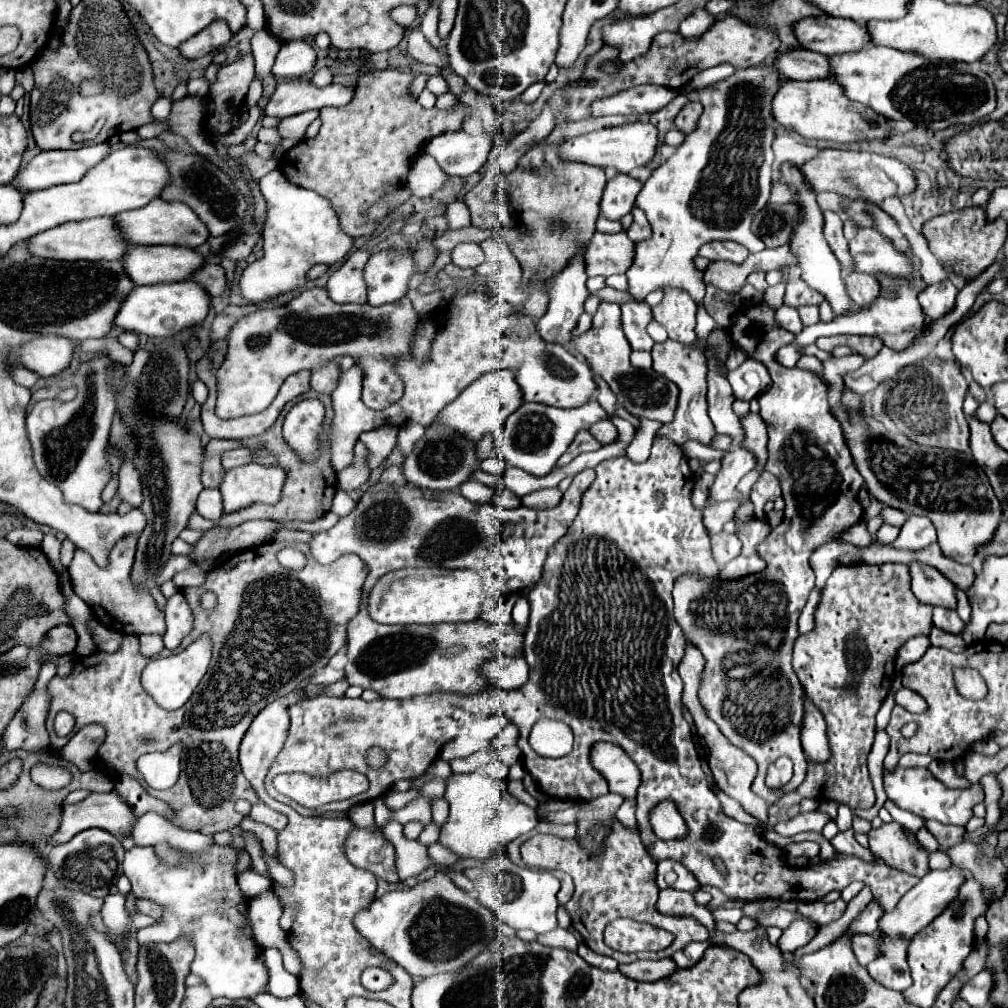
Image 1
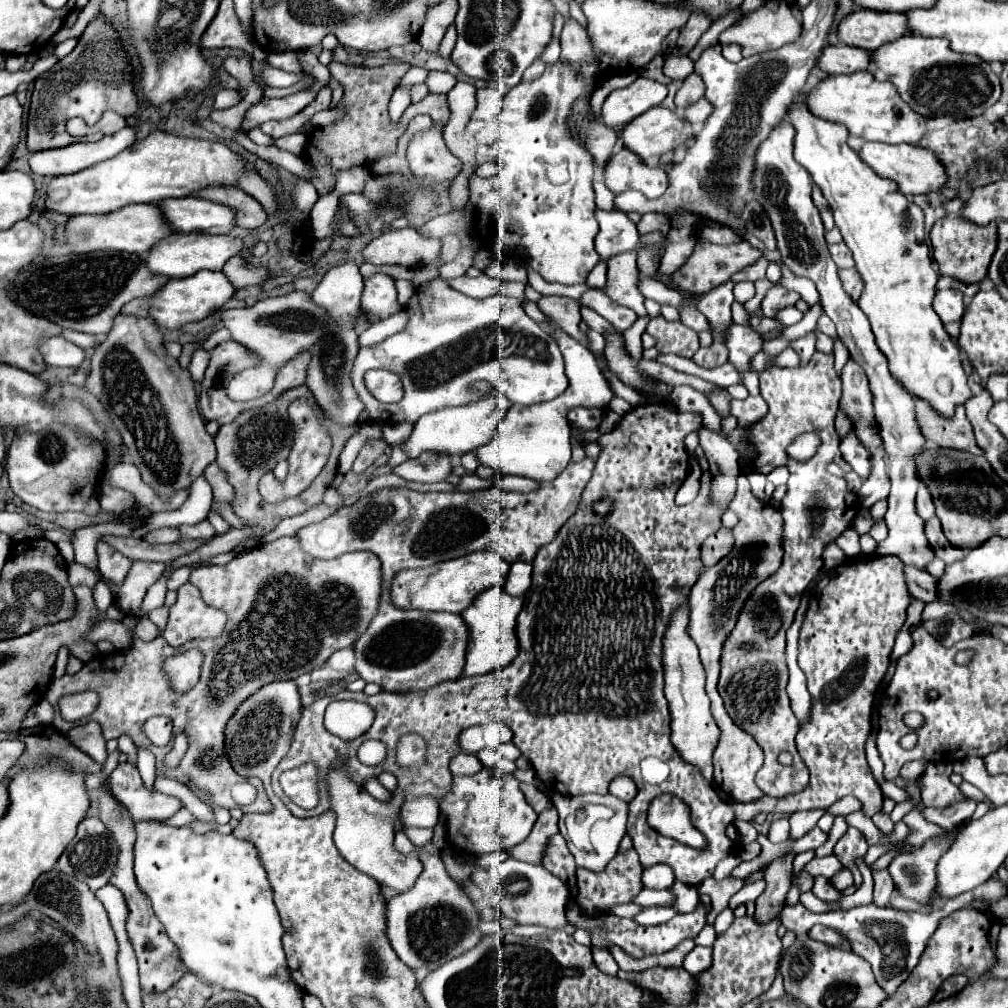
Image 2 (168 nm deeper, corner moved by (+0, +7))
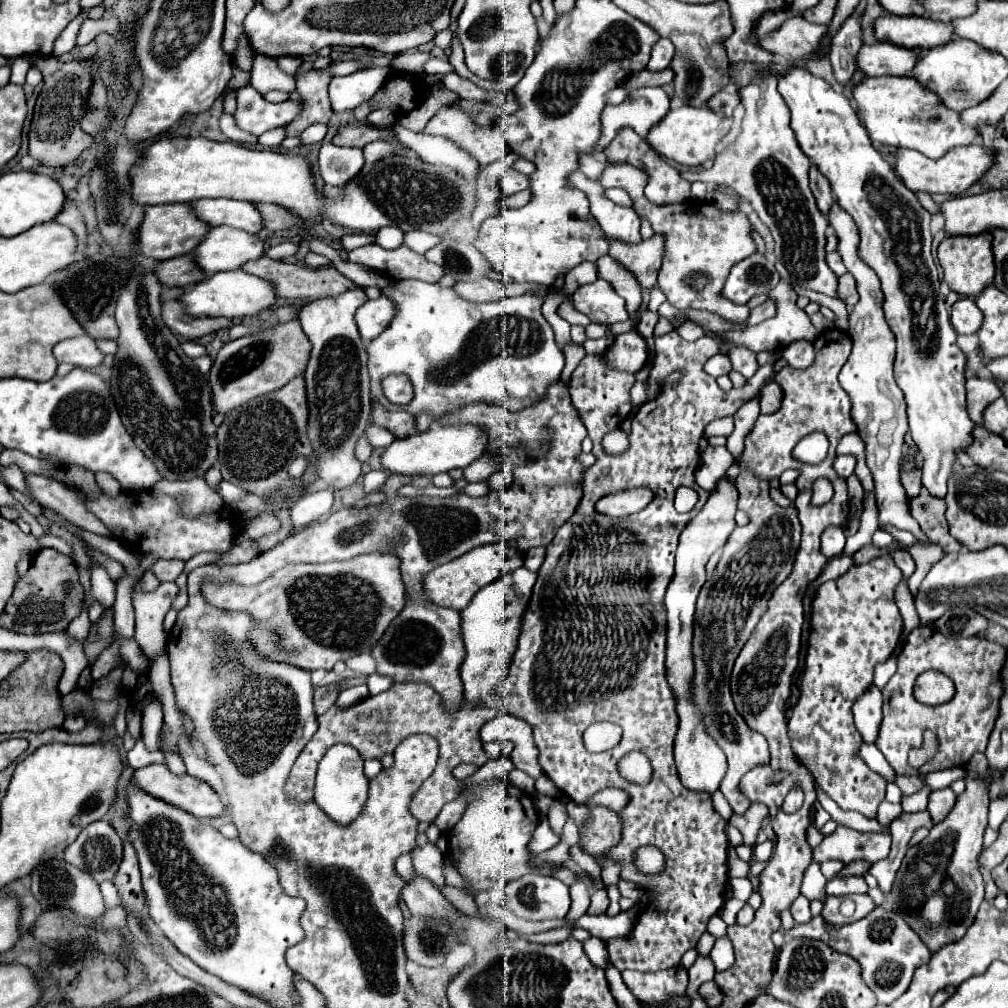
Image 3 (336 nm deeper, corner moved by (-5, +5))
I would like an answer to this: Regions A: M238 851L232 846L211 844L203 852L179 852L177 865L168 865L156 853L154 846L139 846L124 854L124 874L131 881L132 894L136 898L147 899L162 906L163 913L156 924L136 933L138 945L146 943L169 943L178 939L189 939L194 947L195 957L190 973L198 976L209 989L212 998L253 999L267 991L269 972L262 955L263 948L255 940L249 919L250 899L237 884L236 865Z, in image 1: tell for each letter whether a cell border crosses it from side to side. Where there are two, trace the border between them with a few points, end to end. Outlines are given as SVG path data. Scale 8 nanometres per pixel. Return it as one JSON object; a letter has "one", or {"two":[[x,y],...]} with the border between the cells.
{"A":"one"}

